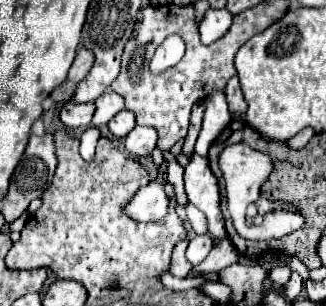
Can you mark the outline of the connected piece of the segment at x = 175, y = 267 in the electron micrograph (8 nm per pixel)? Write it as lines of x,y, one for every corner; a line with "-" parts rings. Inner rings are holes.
180,241
176,247
174,247
174,251
172,251
172,261
170,261
170,269
168,269
168,273
172,273
172,275
176,275
176,277
188,277
190,275
190,271
192,271
192,265
186,261
186,257
184,257
184,251
186,251
186,247
188,247
188,241

